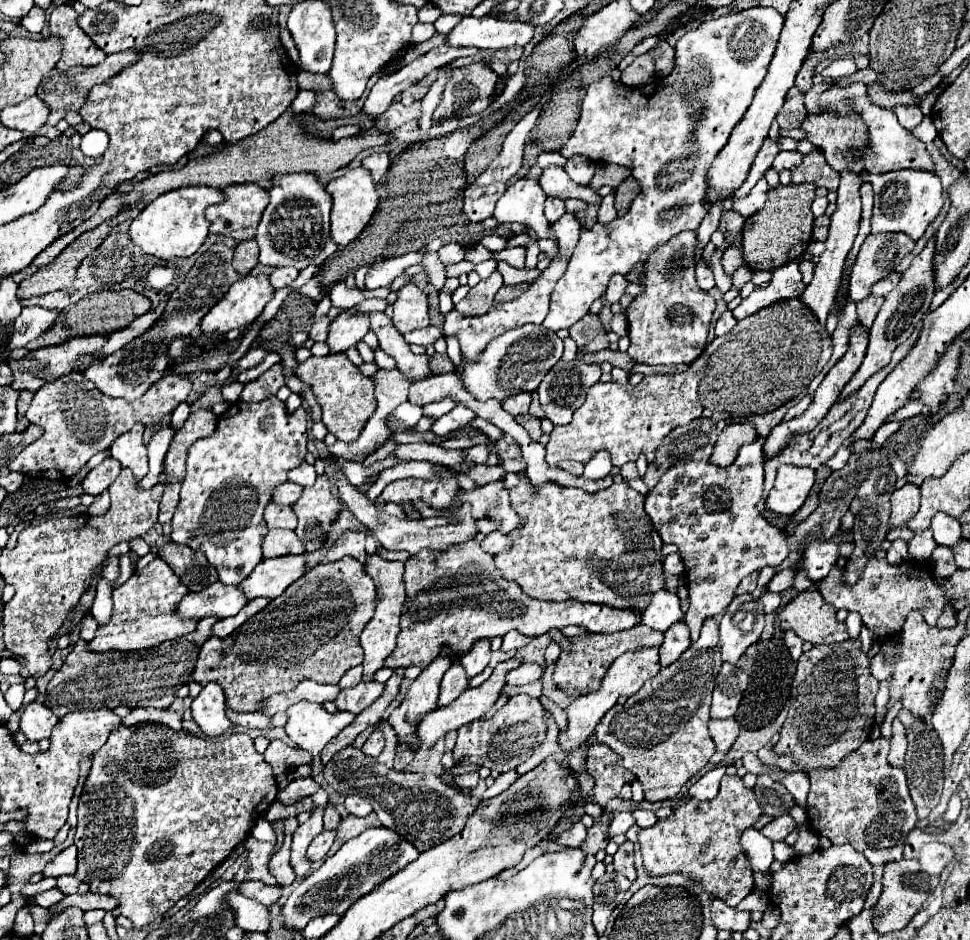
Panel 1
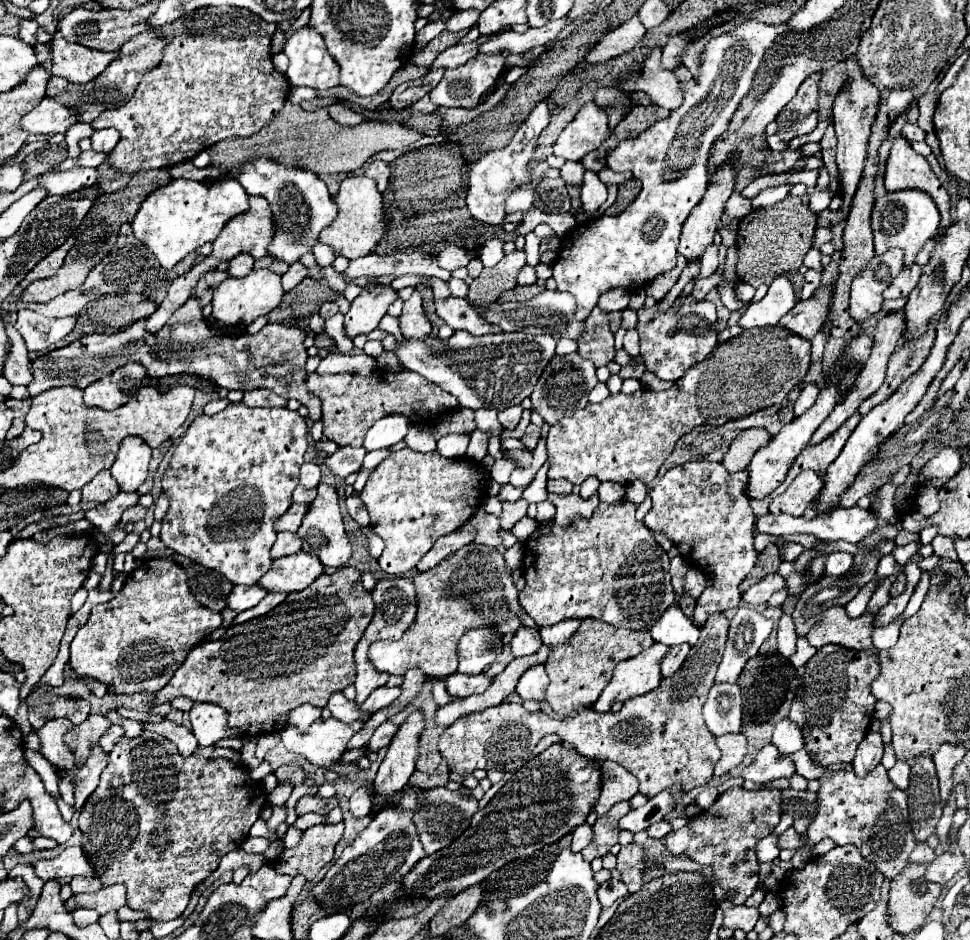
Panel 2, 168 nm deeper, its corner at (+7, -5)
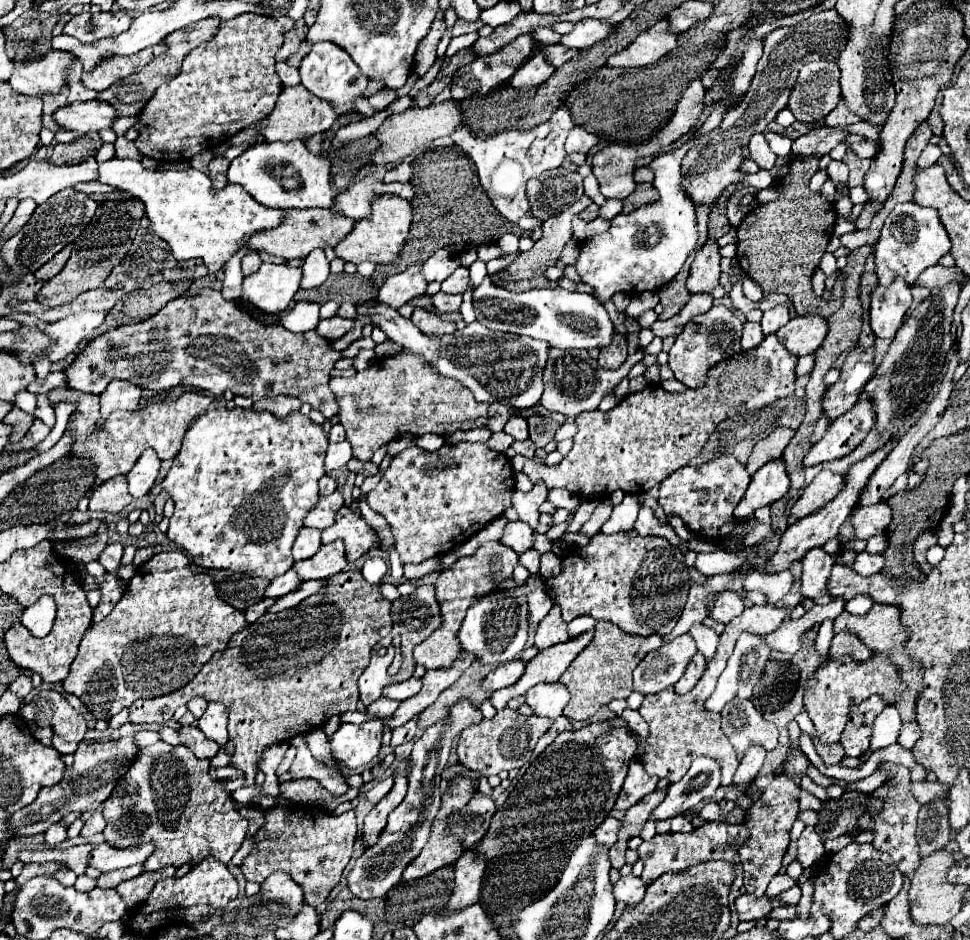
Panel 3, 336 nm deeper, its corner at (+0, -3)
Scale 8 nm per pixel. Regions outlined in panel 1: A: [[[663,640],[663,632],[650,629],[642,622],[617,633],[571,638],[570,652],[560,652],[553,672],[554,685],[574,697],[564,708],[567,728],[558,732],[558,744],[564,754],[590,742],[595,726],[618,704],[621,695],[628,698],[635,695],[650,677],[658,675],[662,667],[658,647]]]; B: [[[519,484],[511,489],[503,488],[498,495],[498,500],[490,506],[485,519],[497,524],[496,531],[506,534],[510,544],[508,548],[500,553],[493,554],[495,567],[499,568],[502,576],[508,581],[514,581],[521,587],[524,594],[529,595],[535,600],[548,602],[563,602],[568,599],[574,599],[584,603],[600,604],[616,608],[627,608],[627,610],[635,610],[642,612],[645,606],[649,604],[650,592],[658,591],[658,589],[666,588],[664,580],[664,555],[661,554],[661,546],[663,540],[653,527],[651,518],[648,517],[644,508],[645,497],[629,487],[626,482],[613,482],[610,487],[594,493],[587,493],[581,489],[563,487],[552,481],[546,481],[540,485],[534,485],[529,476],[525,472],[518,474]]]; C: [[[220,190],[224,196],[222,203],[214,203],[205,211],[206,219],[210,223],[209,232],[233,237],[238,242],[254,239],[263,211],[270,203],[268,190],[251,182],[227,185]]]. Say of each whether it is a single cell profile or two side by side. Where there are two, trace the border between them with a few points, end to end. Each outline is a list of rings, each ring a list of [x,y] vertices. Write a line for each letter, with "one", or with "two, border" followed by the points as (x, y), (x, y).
A: two, border (657, 648), (626, 650), (606, 669), (593, 690), (574, 698)
B: two, border (508, 490), (509, 505), (523, 523), (506, 534)
C: one

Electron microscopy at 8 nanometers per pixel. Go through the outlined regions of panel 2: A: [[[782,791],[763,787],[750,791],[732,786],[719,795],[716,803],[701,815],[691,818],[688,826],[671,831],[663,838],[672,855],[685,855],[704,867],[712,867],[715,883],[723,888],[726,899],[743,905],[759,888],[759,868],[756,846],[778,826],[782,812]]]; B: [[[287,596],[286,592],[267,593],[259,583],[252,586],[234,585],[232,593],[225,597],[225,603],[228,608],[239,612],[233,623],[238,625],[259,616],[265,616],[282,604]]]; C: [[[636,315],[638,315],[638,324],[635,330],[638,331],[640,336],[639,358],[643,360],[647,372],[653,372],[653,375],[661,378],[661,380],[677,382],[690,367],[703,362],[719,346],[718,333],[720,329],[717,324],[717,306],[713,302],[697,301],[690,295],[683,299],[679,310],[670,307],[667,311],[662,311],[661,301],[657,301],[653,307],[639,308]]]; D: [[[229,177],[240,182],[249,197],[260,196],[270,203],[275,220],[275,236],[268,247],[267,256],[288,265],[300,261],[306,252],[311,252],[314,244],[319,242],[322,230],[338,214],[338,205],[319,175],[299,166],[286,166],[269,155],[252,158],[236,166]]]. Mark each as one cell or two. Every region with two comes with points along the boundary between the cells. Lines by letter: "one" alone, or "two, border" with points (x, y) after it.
A: one
B: two, border (267, 593), (253, 607), (239, 613)
C: one
D: one

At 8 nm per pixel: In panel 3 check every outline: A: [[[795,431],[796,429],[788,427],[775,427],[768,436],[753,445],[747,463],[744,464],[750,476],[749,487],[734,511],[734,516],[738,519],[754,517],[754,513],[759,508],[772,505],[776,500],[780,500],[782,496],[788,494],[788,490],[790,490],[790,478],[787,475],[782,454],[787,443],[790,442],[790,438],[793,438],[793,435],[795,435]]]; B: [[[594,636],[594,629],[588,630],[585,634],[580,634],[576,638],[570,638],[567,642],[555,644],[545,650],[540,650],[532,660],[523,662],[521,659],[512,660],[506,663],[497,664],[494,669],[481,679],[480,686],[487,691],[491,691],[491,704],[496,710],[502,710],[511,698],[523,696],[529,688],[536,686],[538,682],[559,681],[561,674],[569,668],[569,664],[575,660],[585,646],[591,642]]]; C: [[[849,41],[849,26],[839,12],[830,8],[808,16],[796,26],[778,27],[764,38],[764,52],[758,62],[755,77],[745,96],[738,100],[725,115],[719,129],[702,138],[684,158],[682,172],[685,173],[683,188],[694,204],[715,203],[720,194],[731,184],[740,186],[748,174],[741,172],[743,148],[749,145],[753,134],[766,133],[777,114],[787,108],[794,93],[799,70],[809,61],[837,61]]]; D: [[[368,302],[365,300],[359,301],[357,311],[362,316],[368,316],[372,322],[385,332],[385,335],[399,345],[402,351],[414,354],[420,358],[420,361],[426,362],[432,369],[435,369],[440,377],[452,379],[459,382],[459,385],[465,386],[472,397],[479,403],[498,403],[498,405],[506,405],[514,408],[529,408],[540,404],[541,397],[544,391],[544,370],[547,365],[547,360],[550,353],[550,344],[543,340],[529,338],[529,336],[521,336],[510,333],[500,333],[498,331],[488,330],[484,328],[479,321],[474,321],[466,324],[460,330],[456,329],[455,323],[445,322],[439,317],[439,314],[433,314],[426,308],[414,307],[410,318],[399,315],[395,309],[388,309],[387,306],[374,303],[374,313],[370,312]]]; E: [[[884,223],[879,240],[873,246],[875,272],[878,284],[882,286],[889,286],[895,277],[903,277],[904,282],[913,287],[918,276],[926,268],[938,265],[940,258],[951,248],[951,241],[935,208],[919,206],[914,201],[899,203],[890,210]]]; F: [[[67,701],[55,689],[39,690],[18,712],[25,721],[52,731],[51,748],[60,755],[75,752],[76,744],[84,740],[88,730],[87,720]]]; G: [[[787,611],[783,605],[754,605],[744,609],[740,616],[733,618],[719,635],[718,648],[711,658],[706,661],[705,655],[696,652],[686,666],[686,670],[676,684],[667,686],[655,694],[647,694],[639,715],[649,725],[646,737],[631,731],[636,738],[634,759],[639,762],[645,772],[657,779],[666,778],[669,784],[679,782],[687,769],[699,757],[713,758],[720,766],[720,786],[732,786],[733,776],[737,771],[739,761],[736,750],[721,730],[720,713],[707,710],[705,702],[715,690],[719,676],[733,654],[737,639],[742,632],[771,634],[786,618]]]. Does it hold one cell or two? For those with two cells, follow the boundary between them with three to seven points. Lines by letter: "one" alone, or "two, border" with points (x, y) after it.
A: two, border (781, 457), (769, 459), (750, 477)
B: two, border (526, 662), (522, 673), (513, 683), (491, 692)
C: one
D: two, border (409, 319), (427, 334), (451, 333), (455, 328)
E: one
F: one
G: two, border (706, 661), (700, 677), (686, 693), (677, 693), (673, 688), (674, 685)

